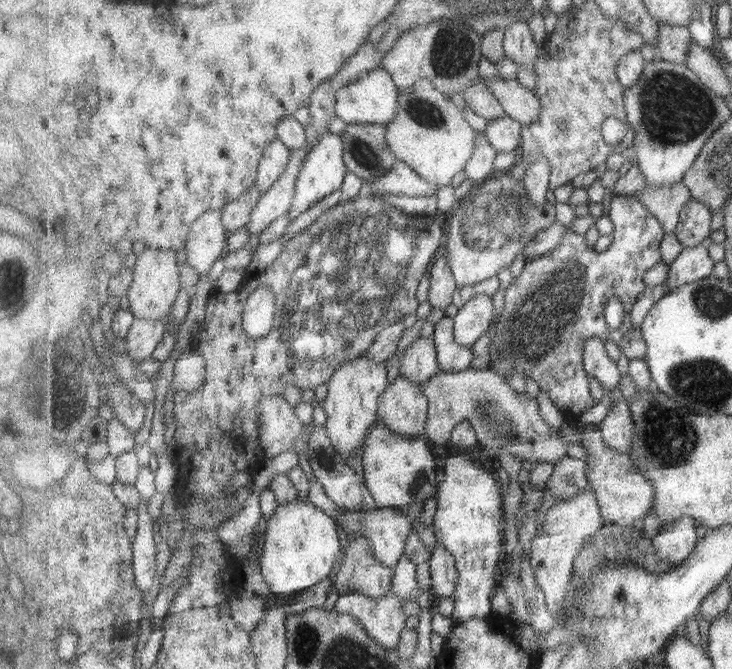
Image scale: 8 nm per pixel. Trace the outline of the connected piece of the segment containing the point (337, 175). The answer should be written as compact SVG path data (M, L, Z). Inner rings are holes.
M327 133L319 138L319 142L311 148L304 166L301 168L299 178L297 178L297 192L295 193L295 202L289 210L289 217L293 220L296 216L301 216L309 208L313 208L317 202L327 198L329 194L337 192L345 182L348 167L345 163L345 141L341 133Z

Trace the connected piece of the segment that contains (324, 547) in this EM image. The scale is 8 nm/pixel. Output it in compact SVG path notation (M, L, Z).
M309 501L280 505L267 520L260 568L275 595L295 594L323 582L341 556L341 538L335 520Z

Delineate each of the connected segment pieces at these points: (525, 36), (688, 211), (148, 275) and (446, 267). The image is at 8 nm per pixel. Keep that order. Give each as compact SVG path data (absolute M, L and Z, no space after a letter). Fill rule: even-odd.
M517 22L507 28L504 40L506 56L515 60L521 67L533 67L539 58L541 44L525 22Z
M691 199L680 212L678 226L674 232L684 247L695 248L711 236L713 211L706 204Z
M146 247L137 256L134 264L134 280L129 286L128 302L130 310L136 318L145 318L151 321L165 319L169 316L177 296L183 290L179 282L179 266L173 260L171 251L163 251Z
M443 255L435 261L430 269L430 276L427 300L432 309L438 308L445 312L445 308L454 302L454 292L458 289L447 255Z

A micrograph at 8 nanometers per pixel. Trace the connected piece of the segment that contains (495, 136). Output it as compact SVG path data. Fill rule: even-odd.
M507 115L489 121L485 136L499 152L511 152L519 148L522 142L524 124Z

